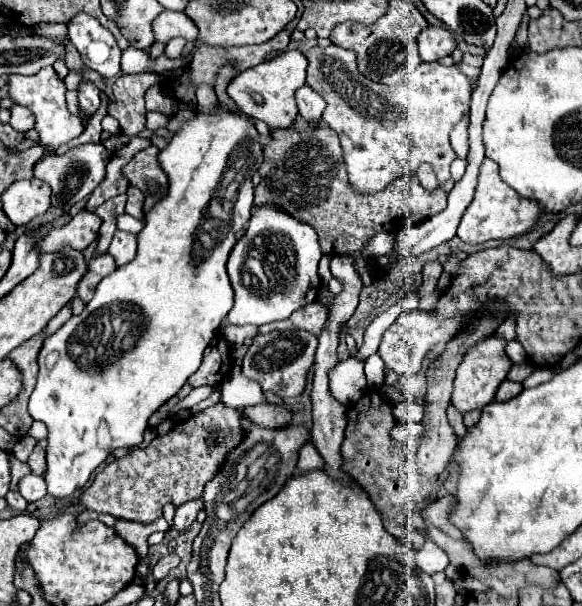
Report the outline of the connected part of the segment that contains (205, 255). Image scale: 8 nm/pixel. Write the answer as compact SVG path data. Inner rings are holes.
M222 103L218 115L196 113L196 117L186 121L174 139L170 139L168 147L160 151L160 165L170 179L170 187L166 199L146 213L144 229L138 233L136 257L104 277L84 311L68 319L54 335L50 335L38 355L40 373L36 389L30 395L28 413L36 421L44 421L48 427L48 467L44 479L48 483L48 493L54 499L72 499L72 495L80 493L92 471L102 465L114 449L140 445L144 441L148 419L172 399L186 379L200 367L204 349L220 333L222 321L234 303L226 261L236 243L236 231L240 231L250 219L250 209L254 205L252 173L258 171L260 163L262 145L258 131L246 115L232 115ZM112 301L138 305L146 317L146 335L142 335L136 347L126 351L120 359L106 363L104 359L98 359L96 347L102 337L102 309L108 309Z

